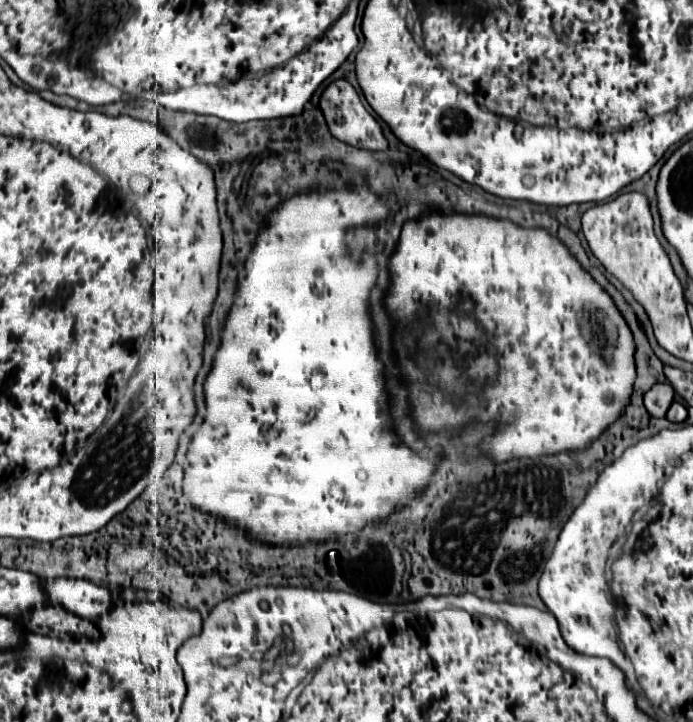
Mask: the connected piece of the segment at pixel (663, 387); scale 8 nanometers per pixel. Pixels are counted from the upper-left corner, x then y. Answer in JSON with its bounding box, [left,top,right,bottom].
[643,383,673,417]

